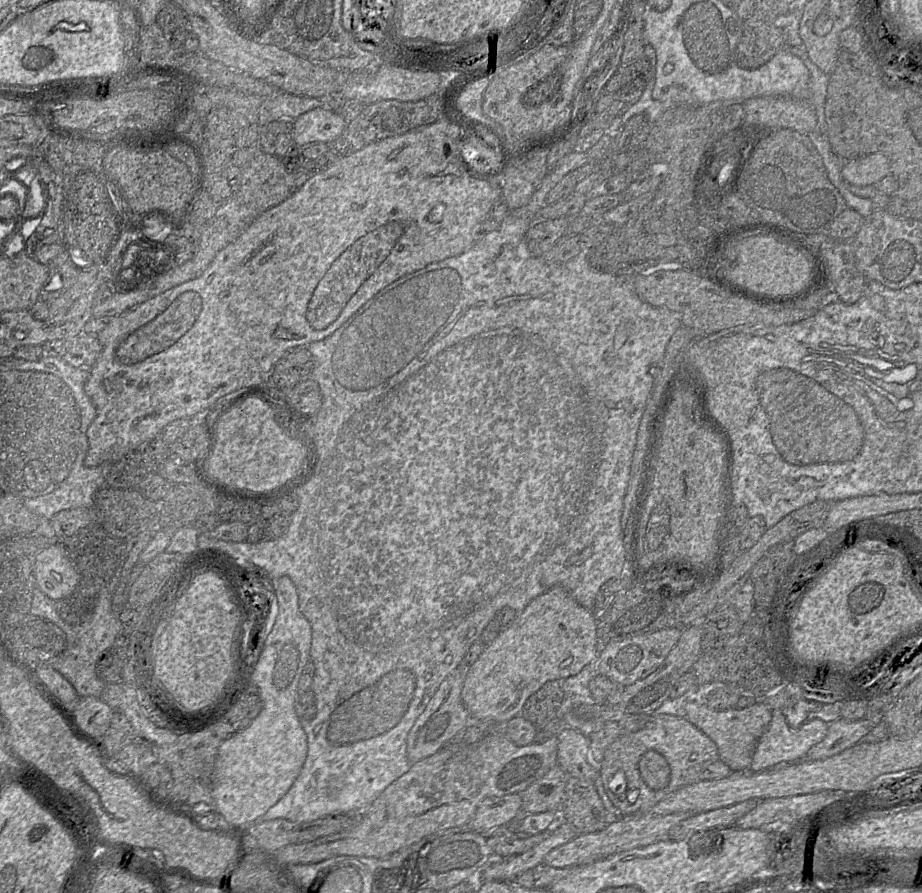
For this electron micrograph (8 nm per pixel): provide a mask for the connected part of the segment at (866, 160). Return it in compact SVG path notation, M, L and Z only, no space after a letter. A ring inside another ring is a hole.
M883 153L846 160L841 169L843 180L855 186L874 185L889 173L890 160Z

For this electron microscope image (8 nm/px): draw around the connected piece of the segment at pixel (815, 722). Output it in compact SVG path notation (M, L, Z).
M772 710L771 722L757 743L748 771L757 773L778 764L791 764L804 759L808 750L824 739L828 726L829 724L820 719L813 719L799 727L791 727L782 710Z

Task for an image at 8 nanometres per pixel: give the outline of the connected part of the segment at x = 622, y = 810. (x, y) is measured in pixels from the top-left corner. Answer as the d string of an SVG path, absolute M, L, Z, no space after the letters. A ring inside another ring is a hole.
M654 713L654 714L640 714L640 715L652 715L650 721L647 725L640 729L637 732L623 735L616 739L606 750L604 753L604 757L602 762L599 765L599 774L602 779L603 786L605 792L613 805L617 808L619 814L621 816L632 816L634 814L644 814L648 813L649 810L662 799L667 797L669 794L677 791L678 789L693 784L697 781L701 781L698 779L698 771L700 767L705 763L711 763L719 760L718 748L717 745L700 729L694 726L686 717L677 716L670 713Z

